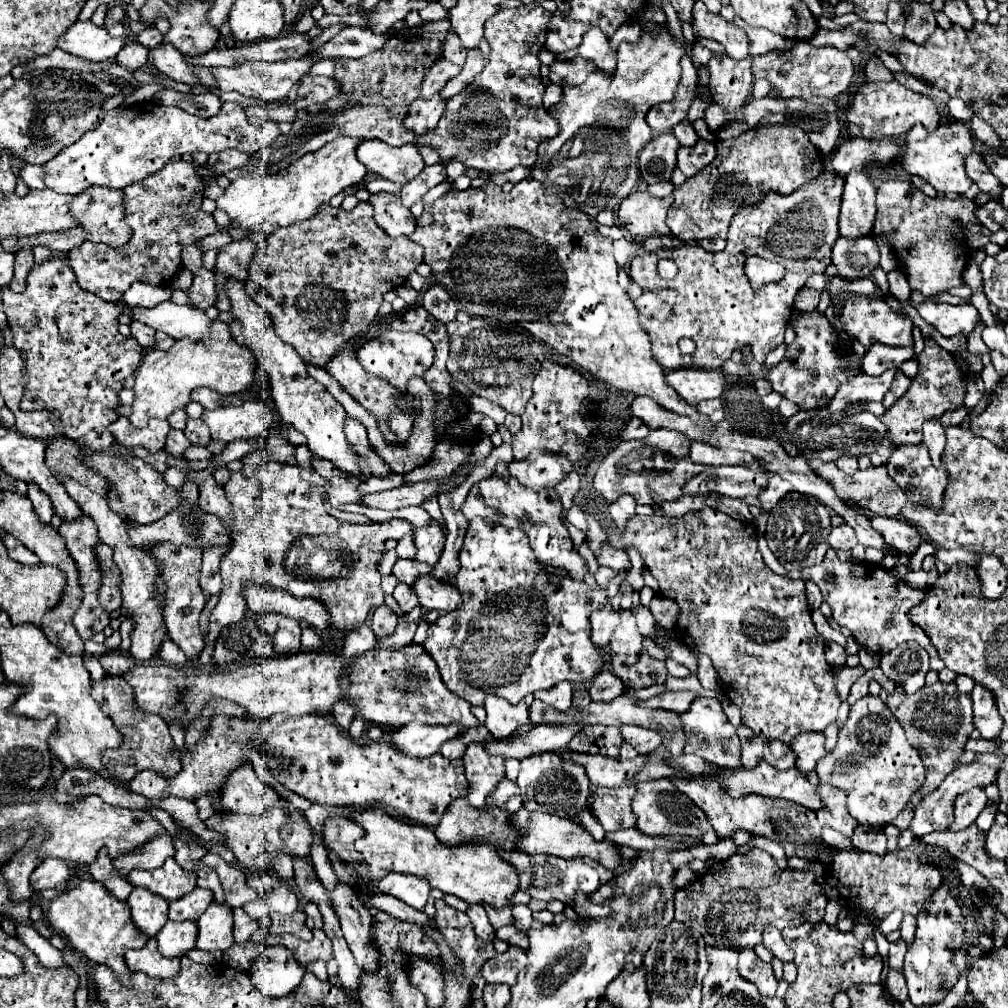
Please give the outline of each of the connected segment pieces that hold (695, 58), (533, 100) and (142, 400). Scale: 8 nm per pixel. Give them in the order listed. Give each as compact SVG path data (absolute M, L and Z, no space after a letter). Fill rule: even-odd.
M696 35L694 45L692 45L692 49L690 49L690 59L692 59L694 67L704 67L704 69L708 69L708 61L712 59L712 55L716 55L716 53L712 53L710 49L706 49L706 47L698 41L698 35Z
M532 2L515 9L501 10L488 19L484 37L491 48L490 59L462 95L448 101L446 113L450 115L450 129L438 127L428 139L418 139L418 145L432 145L442 161L460 161L480 171L506 173L518 165L532 167L536 163L536 149L544 139L554 137L560 127L558 121L544 109L544 81L540 75L538 53L545 48L546 27L552 13ZM524 25L530 25L530 41Z
M220 319L210 323L210 331L214 331L214 339L202 343L202 341L190 341L180 339L174 343L174 349L170 351L148 351L142 357L142 363L136 371L136 401L132 405L132 423L148 423L154 417L168 417L176 409L184 409L190 403L190 393L196 387L208 387L222 395L238 395L252 387L254 379L254 353L238 345L228 325Z

